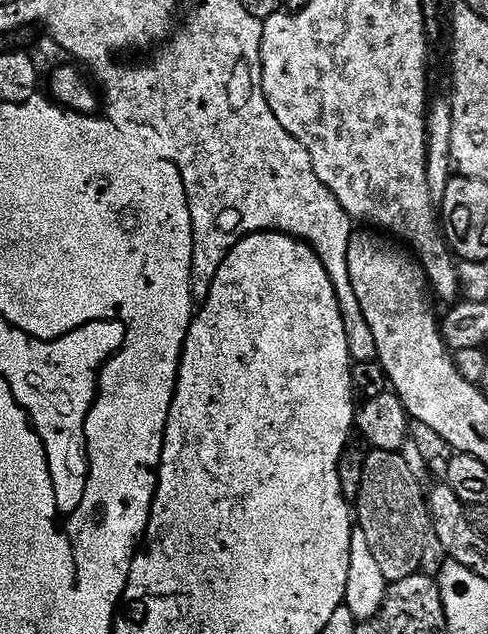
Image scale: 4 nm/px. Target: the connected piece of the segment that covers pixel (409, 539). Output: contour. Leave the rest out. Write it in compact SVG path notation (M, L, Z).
M367 451L366 465L362 468L362 481L358 484L358 504L356 500L356 524L364 534L368 534L368 546L380 562L387 582L403 580L409 576L419 575L423 571L425 554L432 544L432 519L427 493L422 492L423 481L412 474L411 467L401 451L380 452Z

